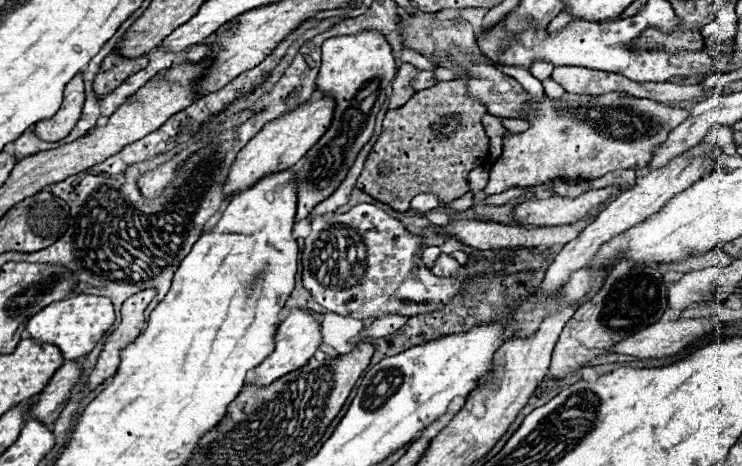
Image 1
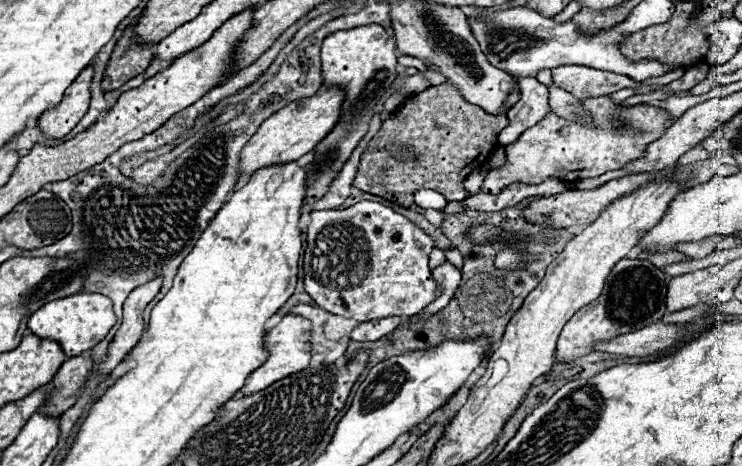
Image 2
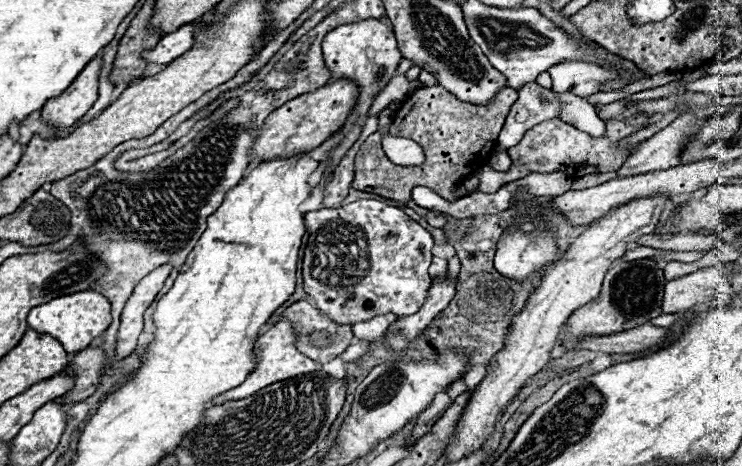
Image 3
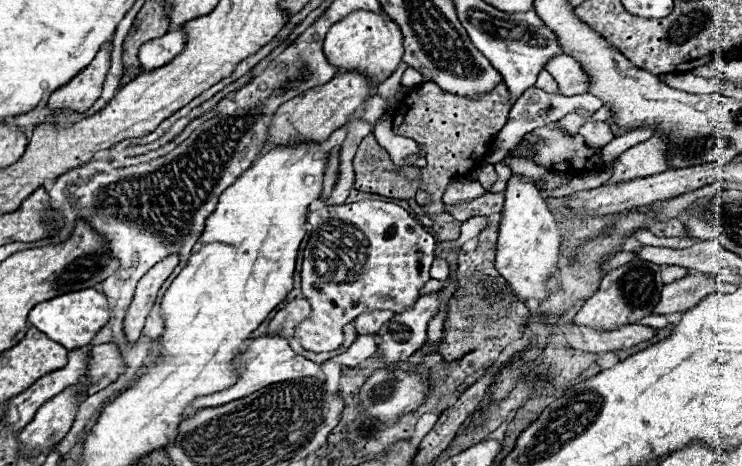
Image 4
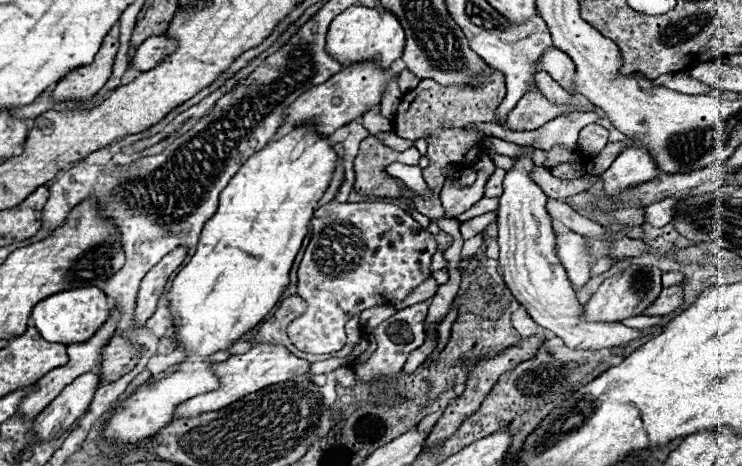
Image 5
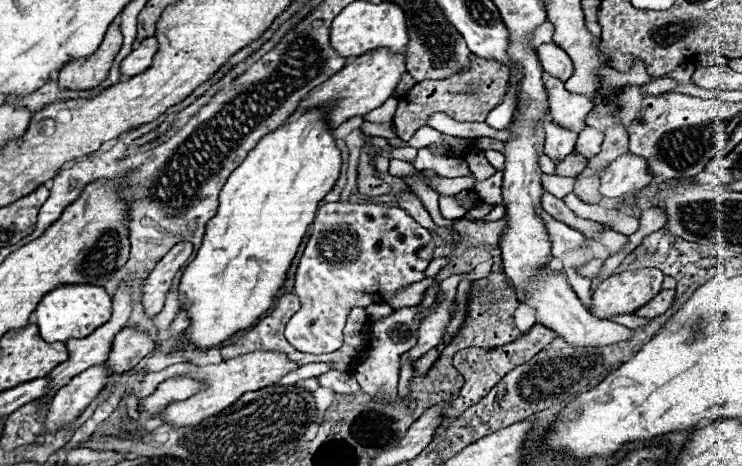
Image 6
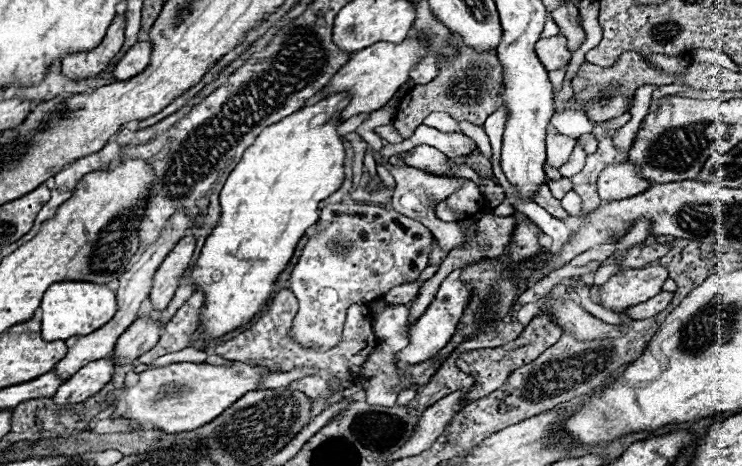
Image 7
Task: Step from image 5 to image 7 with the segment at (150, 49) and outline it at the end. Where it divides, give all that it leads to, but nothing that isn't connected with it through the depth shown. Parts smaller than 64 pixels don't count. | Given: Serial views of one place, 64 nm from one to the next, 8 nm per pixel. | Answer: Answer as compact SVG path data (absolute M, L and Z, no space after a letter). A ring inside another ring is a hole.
M136 42L114 66L116 80L128 80L140 72L150 60L150 42Z

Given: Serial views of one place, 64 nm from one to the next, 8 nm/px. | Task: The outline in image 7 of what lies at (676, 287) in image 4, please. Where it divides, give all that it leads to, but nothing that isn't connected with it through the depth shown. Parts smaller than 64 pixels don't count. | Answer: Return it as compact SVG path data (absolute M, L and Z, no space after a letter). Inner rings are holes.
M660 292L646 302L640 302L636 306L626 308L624 314L630 316L632 320L642 320L642 318L648 318L648 316L656 316L658 312L662 312L670 304L670 300L672 300L672 292Z

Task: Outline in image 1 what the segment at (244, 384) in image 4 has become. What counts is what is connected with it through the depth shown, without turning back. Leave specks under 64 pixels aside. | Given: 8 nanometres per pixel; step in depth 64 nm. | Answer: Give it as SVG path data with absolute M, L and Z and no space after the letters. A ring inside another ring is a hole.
M294 308L294 310L290 310L288 318L284 322L280 322L280 326L274 334L274 342L276 342L274 352L252 372L252 384L254 386L268 386L268 384L276 382L278 378L302 368L304 364L308 364L308 360L314 356L314 352L318 350L318 346L322 342L320 326L310 314L306 314L300 308Z

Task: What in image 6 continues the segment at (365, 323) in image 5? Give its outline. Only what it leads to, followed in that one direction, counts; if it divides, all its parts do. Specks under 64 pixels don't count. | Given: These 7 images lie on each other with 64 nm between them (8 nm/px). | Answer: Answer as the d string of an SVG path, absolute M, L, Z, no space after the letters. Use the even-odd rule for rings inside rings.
M386 303L370 304L370 306L366 308L366 314L368 314L368 320L370 320L370 322L388 316L388 314L391 314L393 311L394 310Z

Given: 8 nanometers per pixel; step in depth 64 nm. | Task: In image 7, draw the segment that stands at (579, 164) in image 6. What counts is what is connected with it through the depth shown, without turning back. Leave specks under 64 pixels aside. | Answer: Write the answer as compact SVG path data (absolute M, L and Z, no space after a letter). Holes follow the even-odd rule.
M578 142L578 144L574 146L574 152L572 152L570 160L560 168L560 174L566 176L566 178L572 178L572 176L576 176L578 172L584 170L584 164L586 164L586 152L584 152L584 148L582 148L580 142Z

